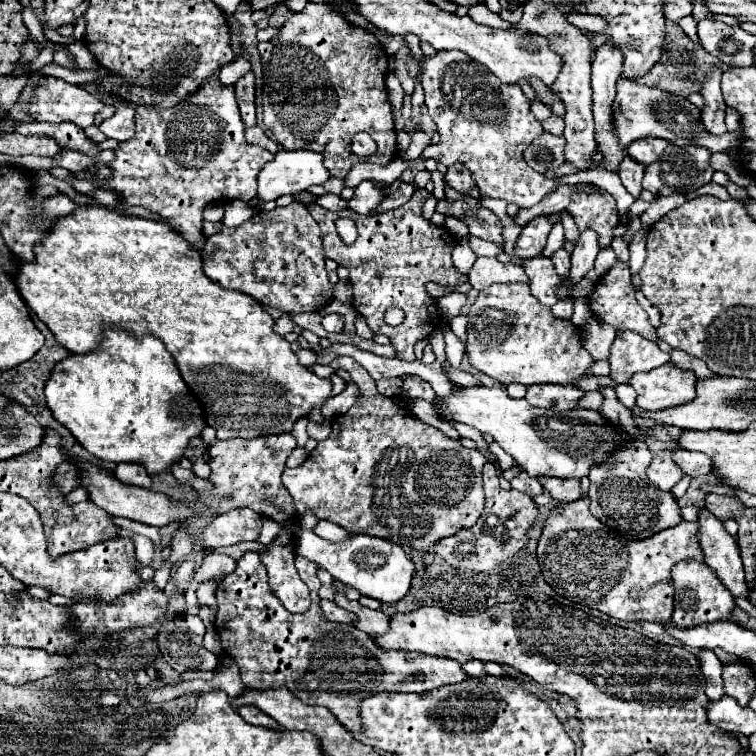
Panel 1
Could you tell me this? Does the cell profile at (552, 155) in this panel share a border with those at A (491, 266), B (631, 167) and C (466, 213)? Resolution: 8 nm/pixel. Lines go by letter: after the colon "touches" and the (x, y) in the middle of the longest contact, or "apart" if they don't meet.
A: apart
B: apart
C: apart

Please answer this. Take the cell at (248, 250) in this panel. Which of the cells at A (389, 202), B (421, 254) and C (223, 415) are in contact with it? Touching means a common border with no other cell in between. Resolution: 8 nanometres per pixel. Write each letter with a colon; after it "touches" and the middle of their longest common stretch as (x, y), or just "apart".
A: apart
B: touches (318, 228)
C: touches (224, 287)

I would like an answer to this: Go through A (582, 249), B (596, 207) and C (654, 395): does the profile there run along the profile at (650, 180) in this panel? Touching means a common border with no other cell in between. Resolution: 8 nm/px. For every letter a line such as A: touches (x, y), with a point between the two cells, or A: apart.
A: apart
B: apart
C: apart

